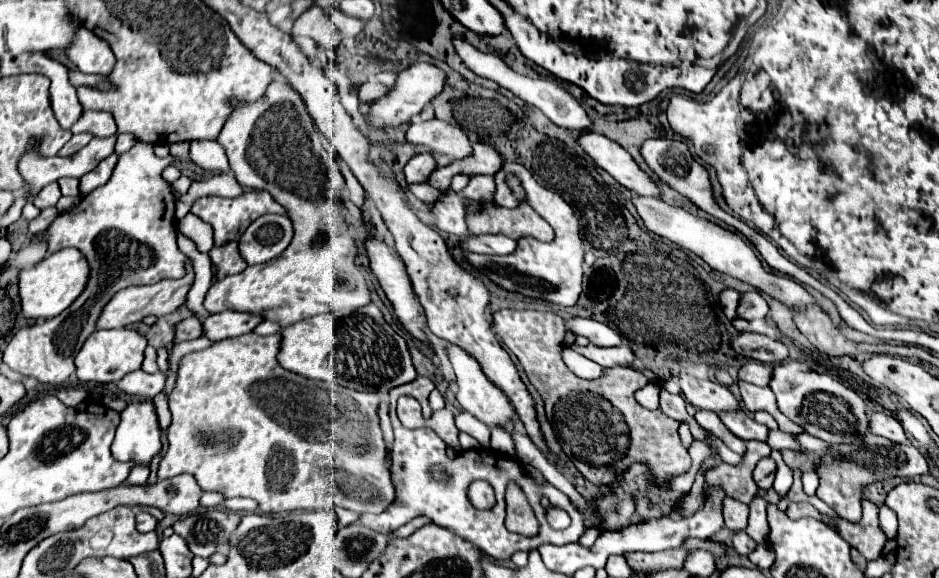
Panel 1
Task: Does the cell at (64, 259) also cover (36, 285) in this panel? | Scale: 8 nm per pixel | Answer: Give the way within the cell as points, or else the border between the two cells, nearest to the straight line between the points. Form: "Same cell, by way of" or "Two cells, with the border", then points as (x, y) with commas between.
Same cell, by way of (52, 274)

